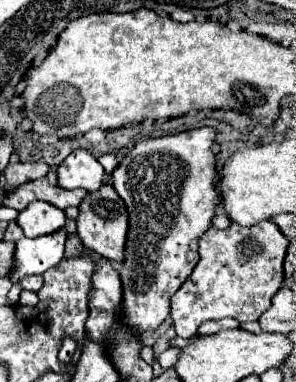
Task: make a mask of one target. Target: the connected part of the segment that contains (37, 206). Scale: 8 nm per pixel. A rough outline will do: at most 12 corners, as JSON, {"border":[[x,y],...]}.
{"border":[[34,201],[16,221],[26,237],[56,233],[66,215],[50,203]]}

